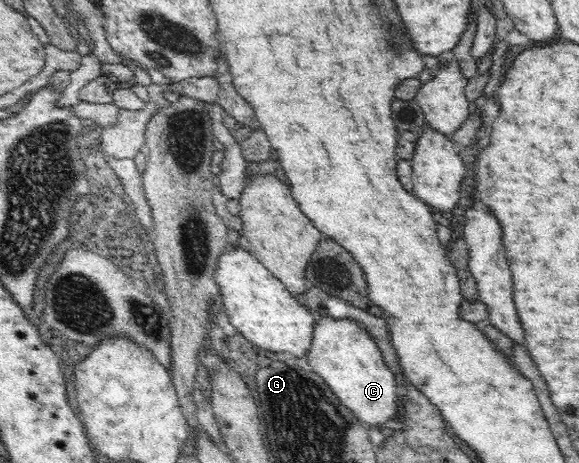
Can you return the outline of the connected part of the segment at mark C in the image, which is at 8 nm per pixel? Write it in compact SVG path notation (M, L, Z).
M322 317L315 323L313 339L306 355L314 374L323 378L340 403L352 410L364 426L382 430L383 425L393 419L400 398L396 394L394 372L386 365L384 355L369 330L365 330L359 322L350 318Z

